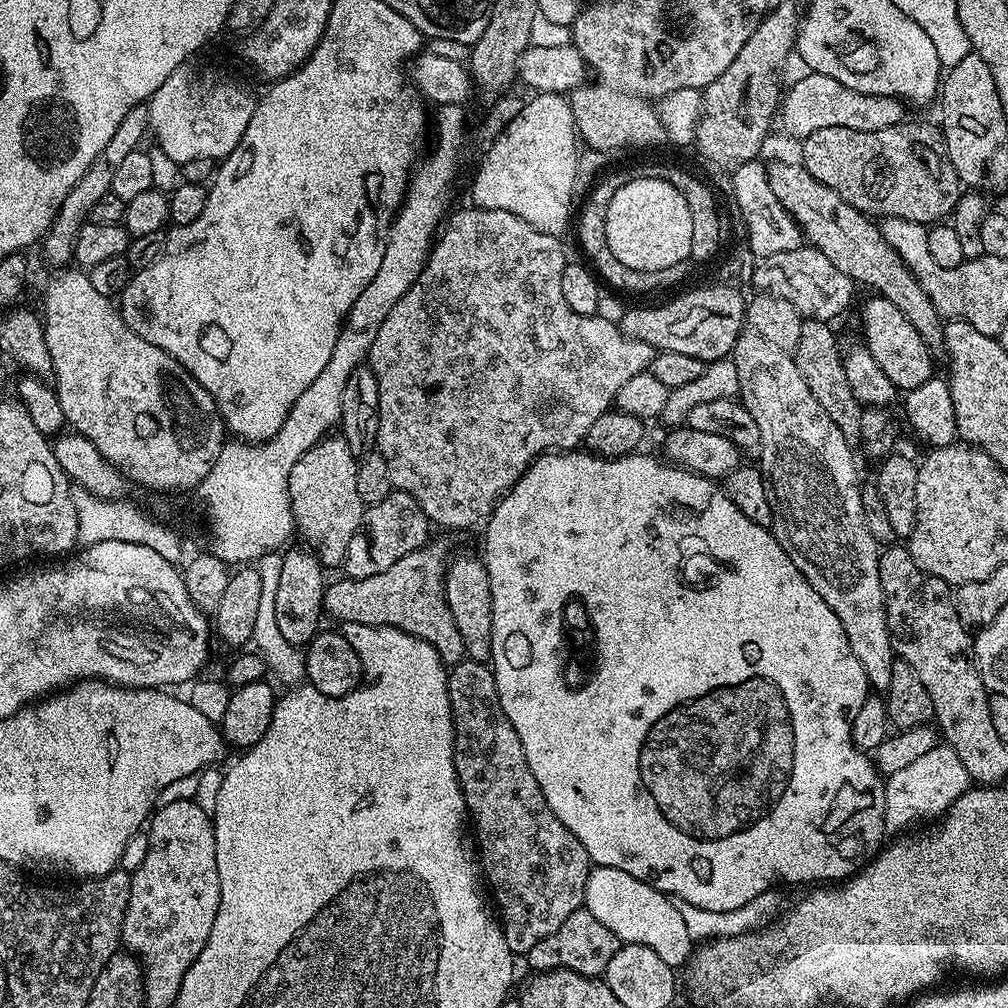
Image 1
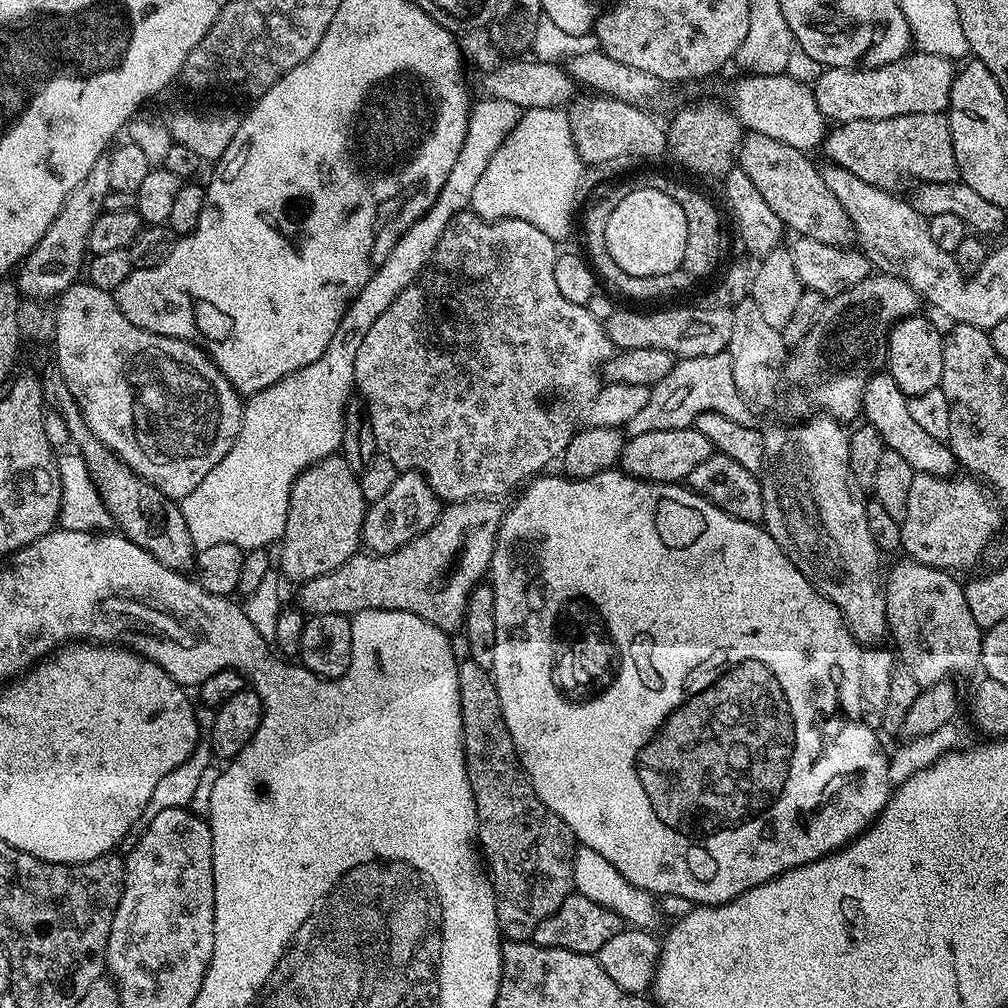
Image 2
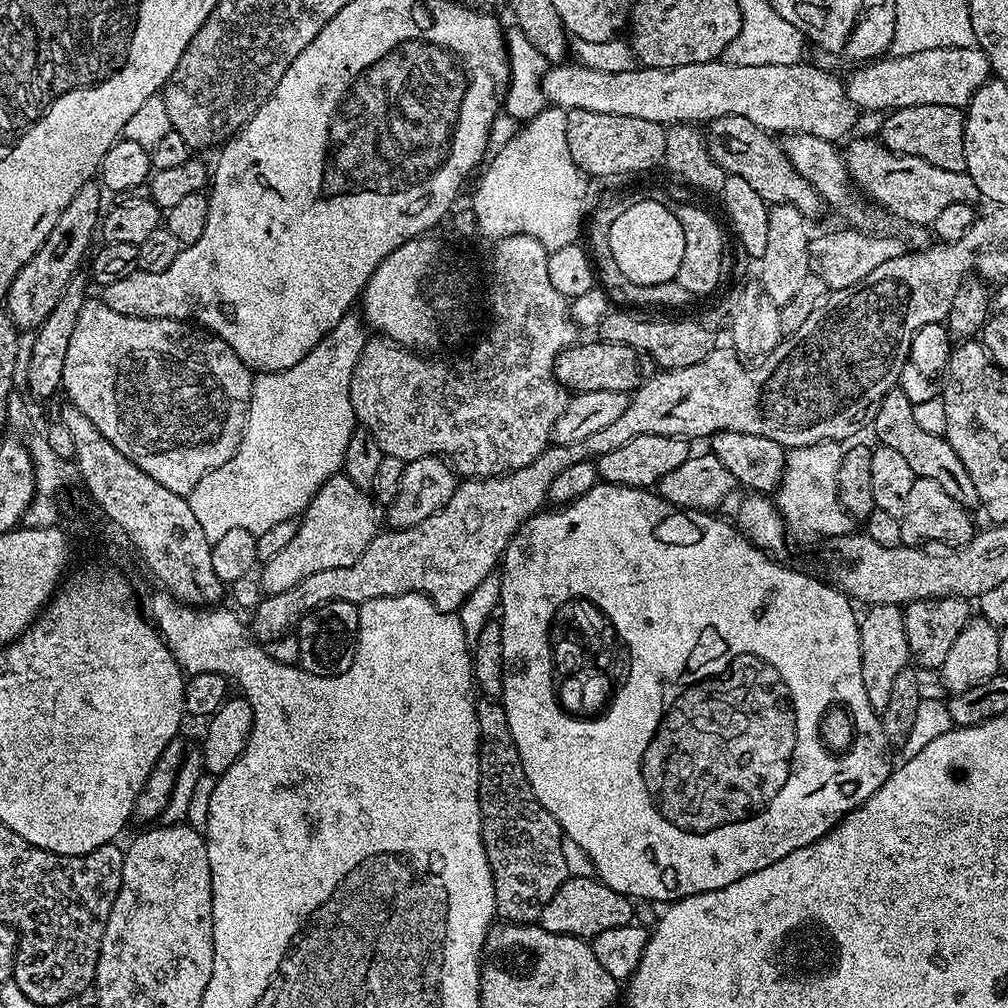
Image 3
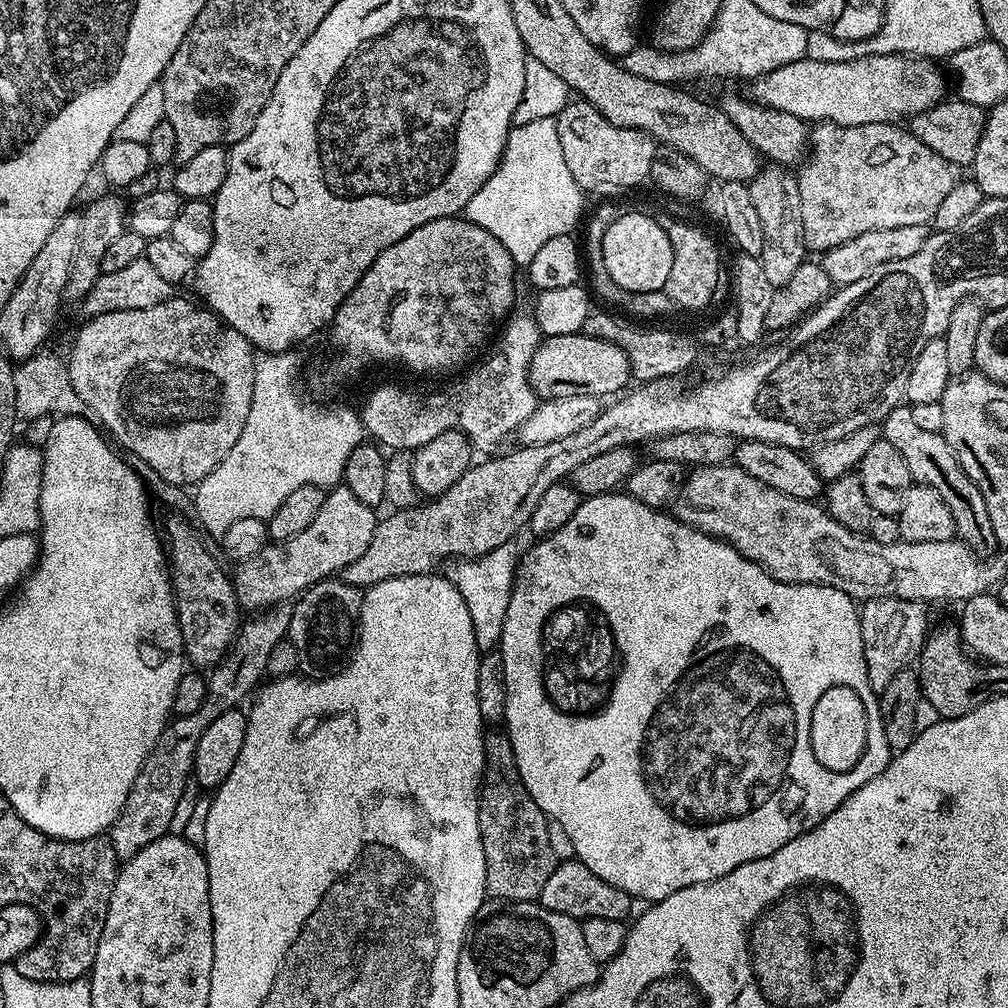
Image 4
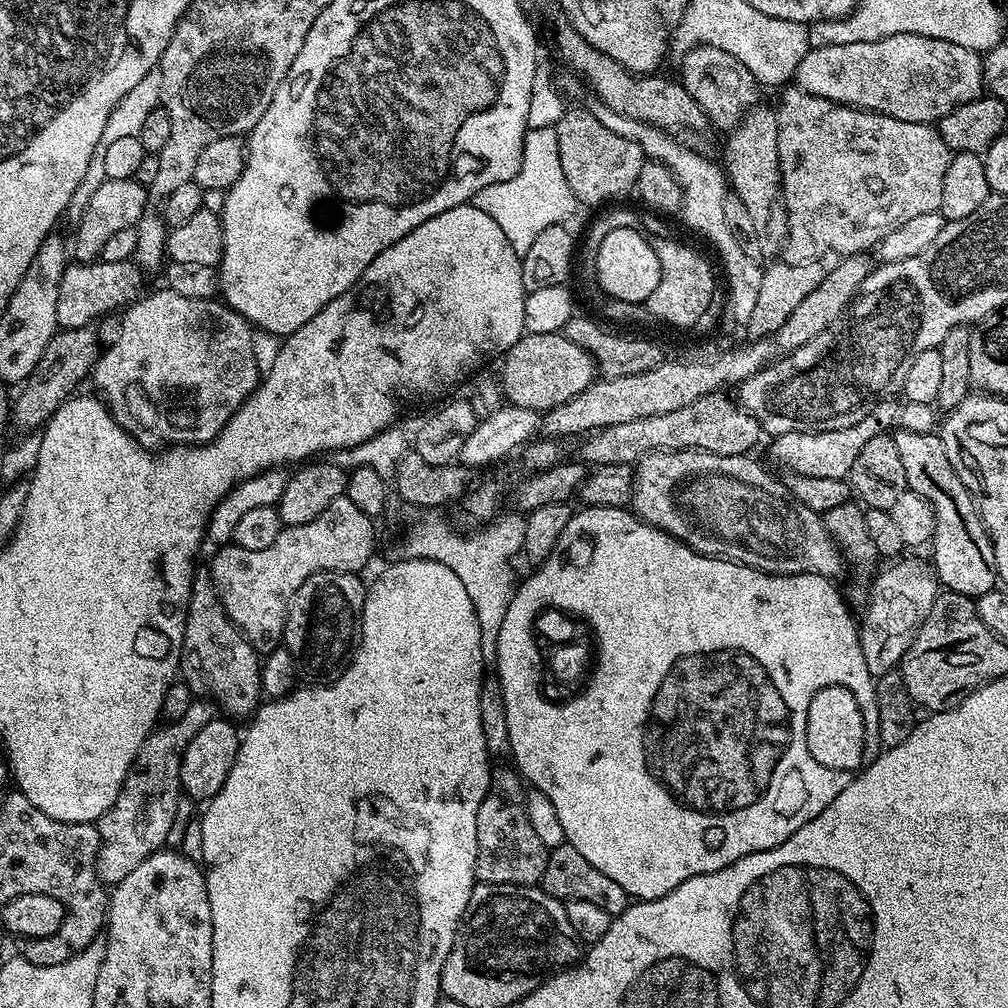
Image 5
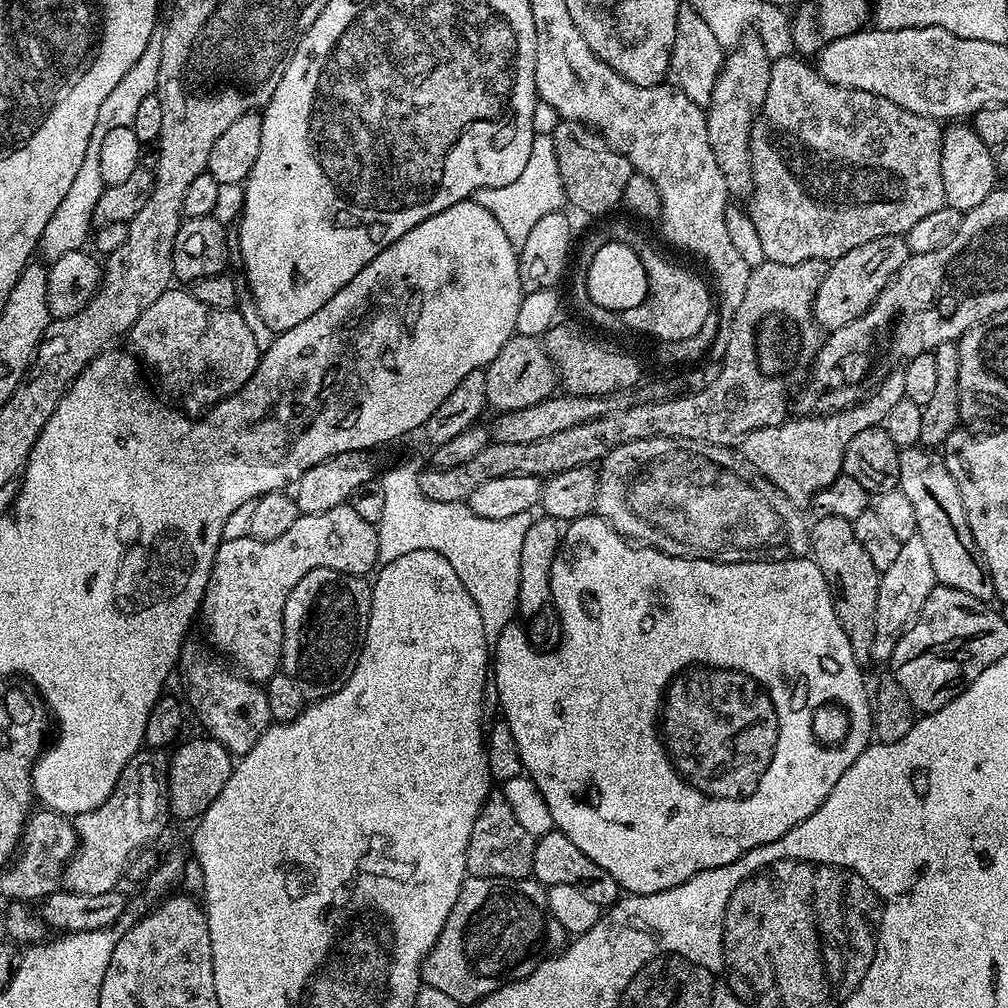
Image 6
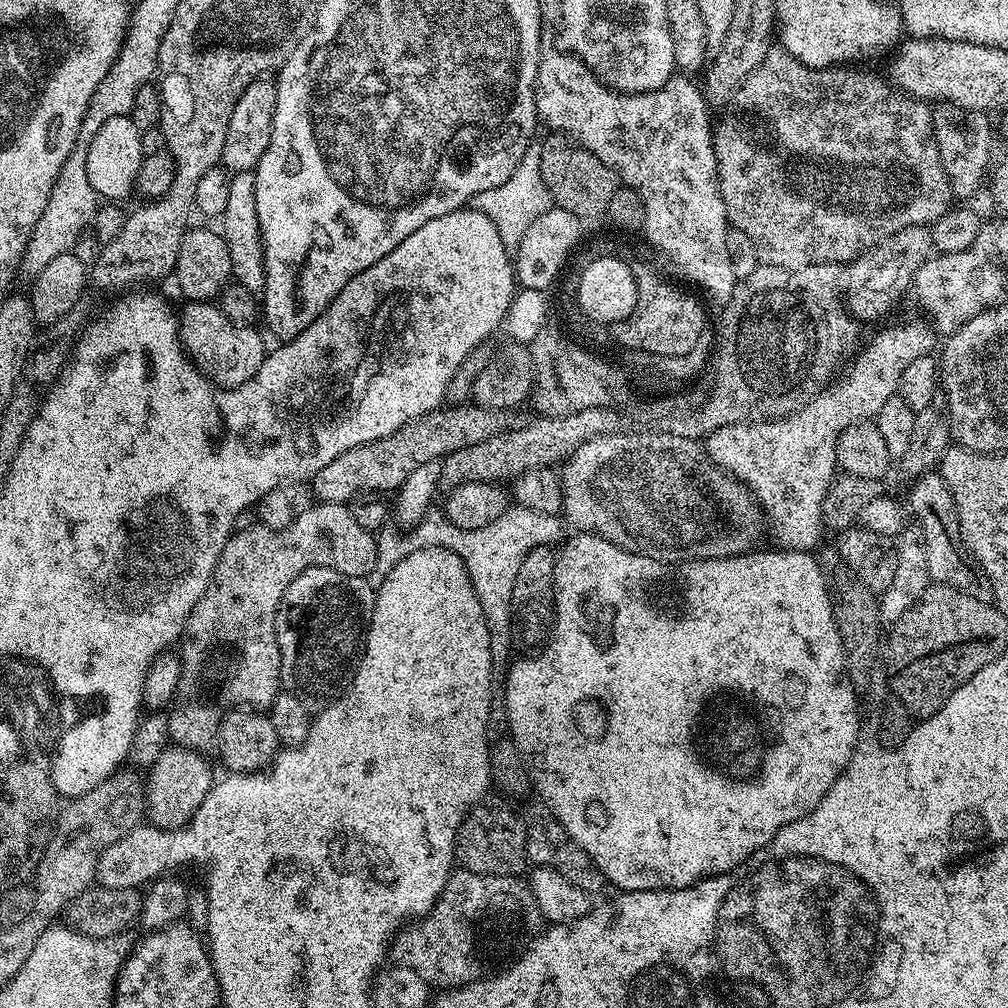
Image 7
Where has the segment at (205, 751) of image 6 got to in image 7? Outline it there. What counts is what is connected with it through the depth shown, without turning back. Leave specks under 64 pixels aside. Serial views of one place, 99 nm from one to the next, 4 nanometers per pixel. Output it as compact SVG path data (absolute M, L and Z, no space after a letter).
M167 746L158 755L158 760L147 769L144 790L146 816L156 827L171 830L192 823L198 806L202 806L214 783L212 768L204 756L207 755L195 748Z

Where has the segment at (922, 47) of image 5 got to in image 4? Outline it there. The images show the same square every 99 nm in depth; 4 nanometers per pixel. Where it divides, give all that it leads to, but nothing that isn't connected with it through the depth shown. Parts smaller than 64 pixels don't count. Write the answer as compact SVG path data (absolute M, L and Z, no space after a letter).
M903 52L860 56L850 62L814 62L805 58L790 62L790 66L778 66L778 70L770 70L770 74L759 76L751 85L751 95L755 103L786 114L794 114L794 118L805 122L827 122L838 126L894 124L922 114L945 99L944 76L936 64L939 63Z

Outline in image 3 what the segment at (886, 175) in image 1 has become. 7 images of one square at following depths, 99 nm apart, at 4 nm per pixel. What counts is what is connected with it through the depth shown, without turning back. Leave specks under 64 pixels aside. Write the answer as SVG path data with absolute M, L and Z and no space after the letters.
M906 106L883 117L878 139L890 150L922 158L942 170L964 171L964 112L954 106Z

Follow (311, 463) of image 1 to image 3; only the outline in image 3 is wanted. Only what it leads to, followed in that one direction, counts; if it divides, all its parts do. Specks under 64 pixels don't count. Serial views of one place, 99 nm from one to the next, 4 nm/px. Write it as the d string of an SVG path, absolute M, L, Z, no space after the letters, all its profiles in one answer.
M343 474L331 476L299 517L290 543L279 554L274 554L274 558L263 561L261 572L258 572L261 589L273 596L282 590L290 590L290 586L298 586L302 578L310 578L310 574L318 570L334 570L358 562L362 550L370 546L378 531L376 511L377 505L365 489L354 486L354 482Z

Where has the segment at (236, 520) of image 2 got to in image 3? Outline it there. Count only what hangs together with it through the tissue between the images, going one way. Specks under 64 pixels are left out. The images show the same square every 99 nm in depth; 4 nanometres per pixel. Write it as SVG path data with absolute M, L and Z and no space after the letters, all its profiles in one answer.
M359 315L343 316L338 326L326 333L314 350L302 358L302 362L281 372L266 372L253 379L248 417L238 450L230 462L222 462L222 466L210 470L210 474L206 474L206 478L202 478L202 482L198 482L187 497L206 538L217 540L230 530L250 530L259 534L270 530L270 526L278 526L278 522L299 517L316 491L343 469L346 442L350 442L352 433L358 427L350 406L348 387L354 366L369 338Z

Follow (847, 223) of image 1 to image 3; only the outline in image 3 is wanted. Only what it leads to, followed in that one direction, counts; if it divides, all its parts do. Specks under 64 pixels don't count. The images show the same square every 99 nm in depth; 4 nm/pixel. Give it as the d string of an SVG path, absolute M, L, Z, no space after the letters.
M723 116L711 121L707 128L708 153L725 174L744 179L751 188L758 190L760 197L769 206L789 204L805 218L813 218L812 216L819 214L822 201L820 195L816 193L816 187L806 182L806 178L802 178L802 174L798 174L794 166L790 166L790 160L786 158L781 143L773 136L773 133L754 126L750 118L737 116Z

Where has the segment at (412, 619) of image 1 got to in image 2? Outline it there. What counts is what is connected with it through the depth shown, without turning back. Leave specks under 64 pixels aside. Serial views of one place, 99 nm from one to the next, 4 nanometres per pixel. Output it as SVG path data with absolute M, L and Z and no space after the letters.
M496 498L448 504L434 526L406 546L385 556L351 556L338 570L303 581L299 585L300 611L308 616L342 614L351 618L362 610L402 610L426 618L438 630L459 633L464 627L468 595L492 566L496 535L506 511L500 504Z

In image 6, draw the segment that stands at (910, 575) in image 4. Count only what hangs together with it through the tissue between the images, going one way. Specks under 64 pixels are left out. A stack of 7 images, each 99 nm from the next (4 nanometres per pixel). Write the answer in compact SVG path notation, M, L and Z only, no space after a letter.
M651 436L642 438L638 442L620 444L614 450L607 452L604 459L599 461L598 475L600 481L596 491L595 515L602 517L619 536L624 536L637 545L657 548L659 552L681 556L683 560L716 560L720 564L733 564L743 560L787 560L803 557L809 551L810 528L806 520L804 524L803 514L796 509L799 507L786 494L782 494L782 490L775 488L761 472L757 472L752 465L747 464L735 451L727 447L718 444L703 444L693 440Z

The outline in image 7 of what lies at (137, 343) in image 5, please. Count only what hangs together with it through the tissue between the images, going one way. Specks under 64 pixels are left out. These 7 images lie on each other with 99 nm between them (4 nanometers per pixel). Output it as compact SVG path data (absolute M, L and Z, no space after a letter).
M185 303L184 309L179 309L178 319L180 322L180 344L184 351L188 353L188 359L195 364L196 369L202 375L208 377L214 384L219 384L221 388L237 388L245 384L262 366L266 355L264 340L255 331L255 327L246 324L235 324L222 314L222 310L215 303Z

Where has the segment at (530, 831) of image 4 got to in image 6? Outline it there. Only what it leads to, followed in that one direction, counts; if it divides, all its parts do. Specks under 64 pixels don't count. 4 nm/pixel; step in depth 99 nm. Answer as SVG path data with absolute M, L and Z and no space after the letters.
M502 794L489 795L488 801L482 806L478 818L474 822L474 830L470 830L470 842L466 846L466 866L468 876L481 876L495 880L526 880L531 877L532 863L534 862L534 846L537 837L532 836L514 818L509 802Z

